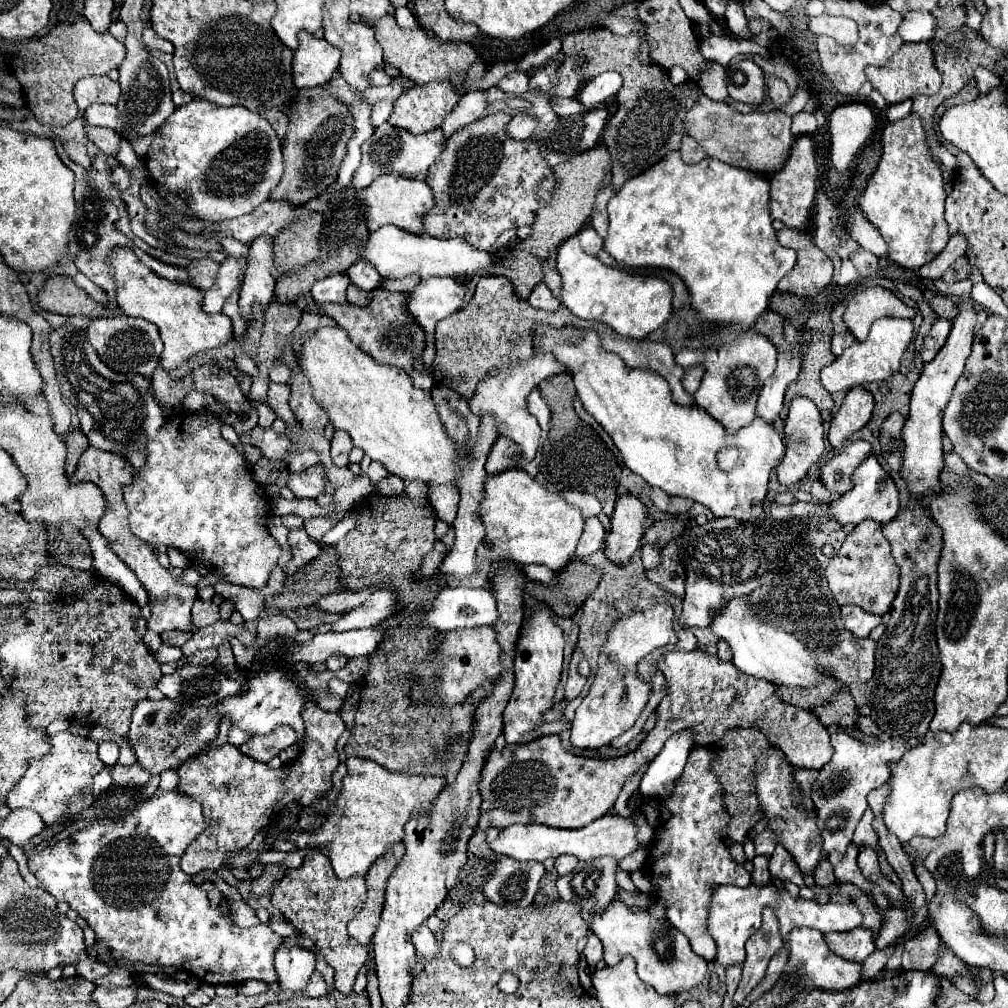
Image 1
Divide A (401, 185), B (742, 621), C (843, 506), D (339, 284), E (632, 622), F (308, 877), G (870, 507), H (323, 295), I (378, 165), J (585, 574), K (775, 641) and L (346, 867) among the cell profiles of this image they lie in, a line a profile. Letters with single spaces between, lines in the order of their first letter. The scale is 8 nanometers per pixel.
A
B K
C G
D H
E
F
I
J
L

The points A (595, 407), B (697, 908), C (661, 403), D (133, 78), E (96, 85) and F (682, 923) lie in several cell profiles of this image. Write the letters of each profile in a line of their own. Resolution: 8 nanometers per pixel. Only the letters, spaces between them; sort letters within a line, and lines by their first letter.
A C
B F
D
E

